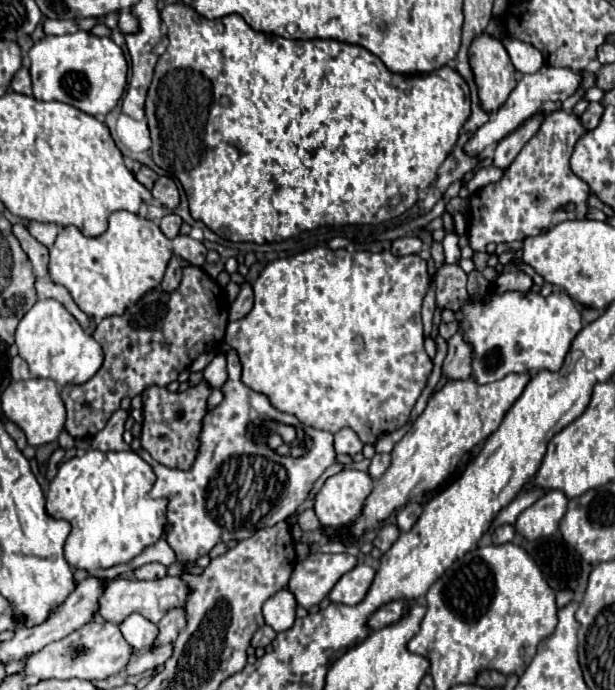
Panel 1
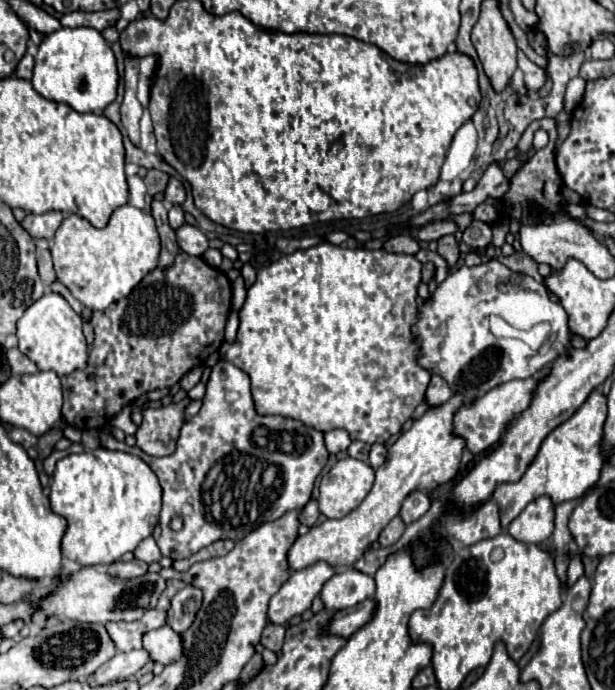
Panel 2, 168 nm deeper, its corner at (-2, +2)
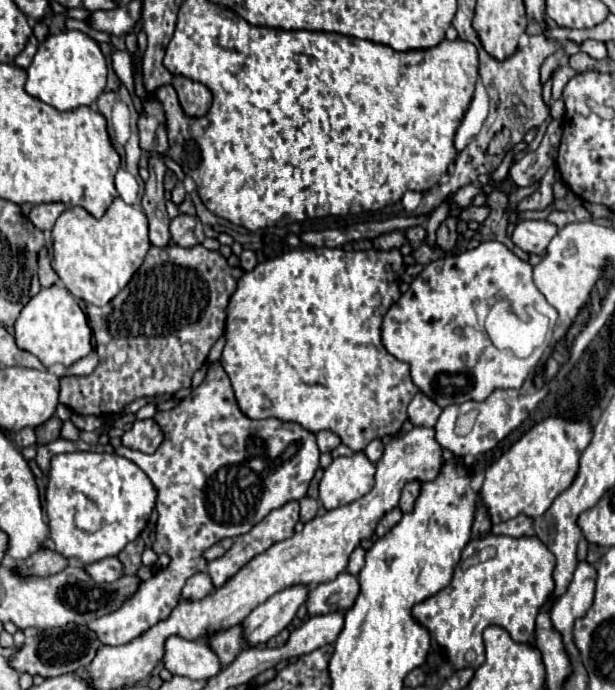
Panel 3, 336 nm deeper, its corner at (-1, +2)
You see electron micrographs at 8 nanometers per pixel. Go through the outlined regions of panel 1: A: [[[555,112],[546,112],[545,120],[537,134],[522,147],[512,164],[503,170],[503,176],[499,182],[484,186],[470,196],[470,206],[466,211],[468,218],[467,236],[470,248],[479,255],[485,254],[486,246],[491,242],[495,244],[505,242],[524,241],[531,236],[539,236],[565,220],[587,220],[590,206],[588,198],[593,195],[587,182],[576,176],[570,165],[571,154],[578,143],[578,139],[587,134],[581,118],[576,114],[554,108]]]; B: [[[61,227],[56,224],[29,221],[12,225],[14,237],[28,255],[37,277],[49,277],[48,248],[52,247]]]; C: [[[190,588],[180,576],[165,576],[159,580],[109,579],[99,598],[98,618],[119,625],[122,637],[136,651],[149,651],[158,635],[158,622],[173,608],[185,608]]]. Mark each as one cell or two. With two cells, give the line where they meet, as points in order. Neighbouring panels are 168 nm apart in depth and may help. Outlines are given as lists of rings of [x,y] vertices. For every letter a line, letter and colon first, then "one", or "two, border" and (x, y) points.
A: one
B: two, border (26, 224), (27, 230), (47, 249)
C: two, border (118, 624), (132, 612), (137, 612), (157, 624)

